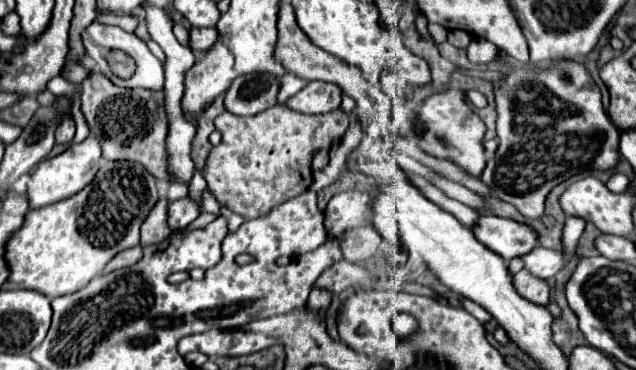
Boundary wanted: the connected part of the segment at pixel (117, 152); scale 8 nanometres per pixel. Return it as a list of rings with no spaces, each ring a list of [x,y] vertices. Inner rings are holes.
[[[90,71],[90,75],[82,81],[80,103],[90,133],[92,135],[98,133],[102,159],[140,163],[158,181],[170,181],[168,153],[166,153],[166,137],[170,121],[164,109],[162,91],[152,91],[152,93],[150,89],[122,91],[122,87],[114,87],[114,83],[100,71]]]

